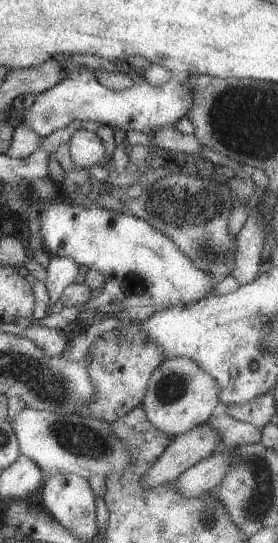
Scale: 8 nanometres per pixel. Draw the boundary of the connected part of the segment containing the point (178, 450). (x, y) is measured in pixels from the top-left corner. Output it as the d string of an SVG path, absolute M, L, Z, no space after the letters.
M206 423L170 441L164 454L141 479L146 489L172 484L184 472L216 450L220 441L216 431Z

